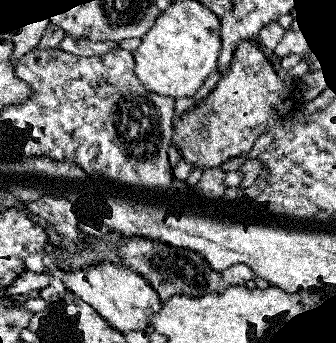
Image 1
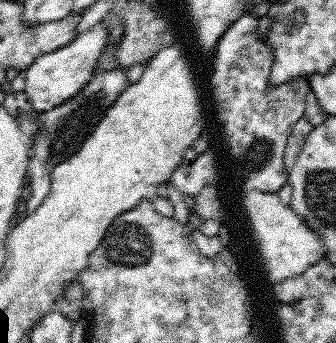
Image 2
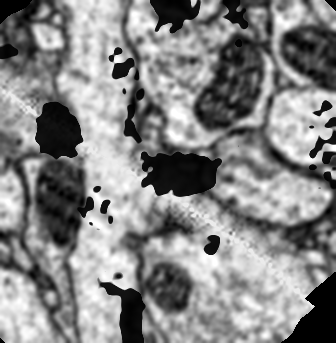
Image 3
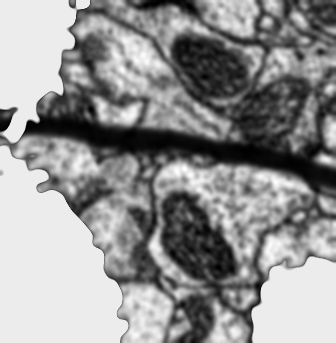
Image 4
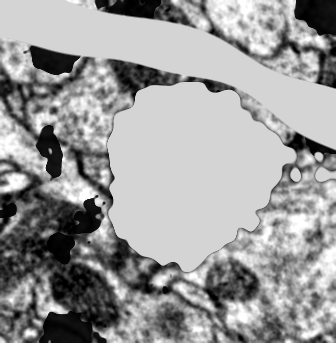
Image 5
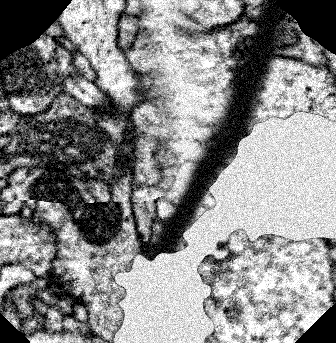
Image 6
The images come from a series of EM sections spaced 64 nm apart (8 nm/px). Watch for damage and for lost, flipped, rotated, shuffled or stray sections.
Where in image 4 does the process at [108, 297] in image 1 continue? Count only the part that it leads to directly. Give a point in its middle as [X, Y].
[233, 14]

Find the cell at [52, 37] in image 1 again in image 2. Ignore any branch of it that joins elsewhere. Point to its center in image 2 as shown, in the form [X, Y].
[316, 116]

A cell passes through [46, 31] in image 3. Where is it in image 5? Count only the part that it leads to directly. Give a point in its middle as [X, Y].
[9, 183]

